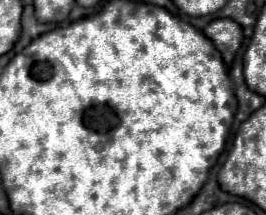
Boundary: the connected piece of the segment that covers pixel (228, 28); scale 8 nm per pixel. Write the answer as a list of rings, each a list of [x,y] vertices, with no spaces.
[[[215,19],[203,29],[203,33],[213,41],[217,51],[223,55],[223,61],[231,65],[235,53],[241,47],[241,39],[243,39],[241,25],[235,23],[233,19]]]

